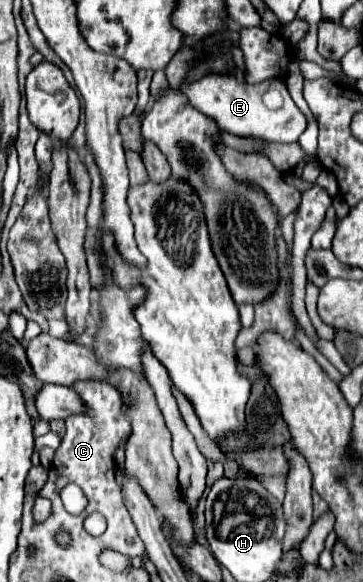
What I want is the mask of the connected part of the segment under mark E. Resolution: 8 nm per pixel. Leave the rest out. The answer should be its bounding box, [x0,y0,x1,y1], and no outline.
[180,72,306,142]

